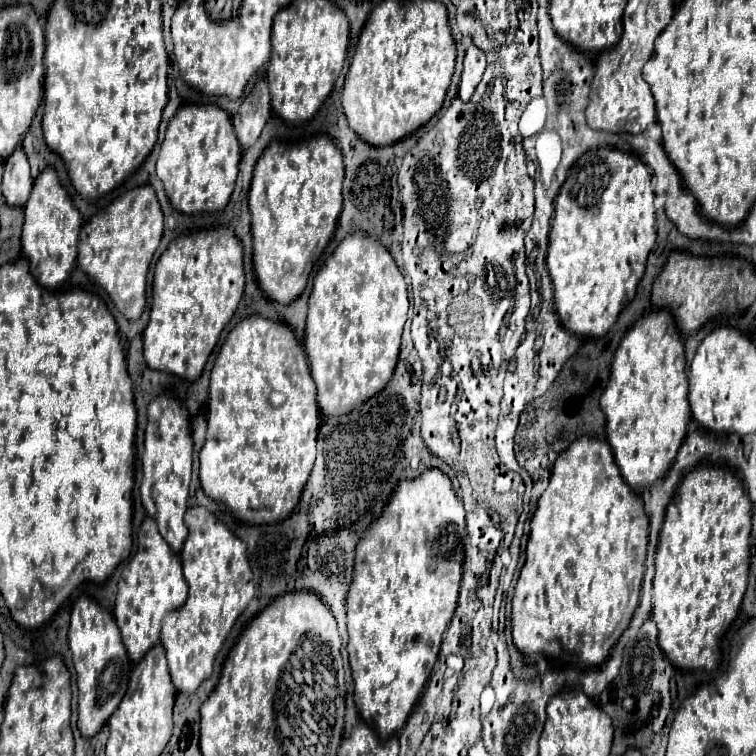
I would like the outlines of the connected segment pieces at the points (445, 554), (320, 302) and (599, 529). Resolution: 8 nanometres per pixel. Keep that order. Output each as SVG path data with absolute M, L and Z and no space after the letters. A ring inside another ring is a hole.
M430 468L422 472L422 476L398 482L382 514L366 528L356 546L354 576L346 596L346 628L350 636L346 650L356 682L354 700L358 712L380 738L402 728L434 668L442 634L458 606L464 572L464 542L466 518L462 500L456 496L450 478L442 470Z
M354 232L346 236L314 276L314 290L308 302L304 348L308 354L312 378L318 388L318 404L322 414L342 416L344 412L350 412L350 408L358 408L358 404L366 402L366 398L374 396L388 384L398 362L406 312L406 282L398 272L392 254L370 234Z
M590 436L574 440L568 450L558 456L550 484L538 500L526 546L526 562L512 598L512 636L516 648L526 656L526 662L534 662L540 652L550 660L566 664L566 650L572 650L582 666L602 664L620 634L628 628L638 606L646 546L648 516L644 502L622 480L610 444Z

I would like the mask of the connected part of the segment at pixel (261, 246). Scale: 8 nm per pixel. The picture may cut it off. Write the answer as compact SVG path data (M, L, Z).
M326 134L286 144L272 140L254 168L250 186L250 214L254 236L254 270L260 288L276 302L296 300L312 272L314 262L330 242L342 210L344 156Z

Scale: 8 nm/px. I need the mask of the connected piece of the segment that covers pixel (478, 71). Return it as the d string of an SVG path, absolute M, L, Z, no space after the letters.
M474 44L466 50L466 58L464 58L464 70L462 70L462 80L460 80L460 88L458 88L458 98L462 102L468 102L470 96L474 94L478 82L482 80L486 68L486 56L480 48L476 48Z

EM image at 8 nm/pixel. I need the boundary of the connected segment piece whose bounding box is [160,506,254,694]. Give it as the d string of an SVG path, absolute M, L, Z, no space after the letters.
M194 506L186 510L184 522L188 526L188 538L180 552L180 560L190 592L184 606L166 612L160 642L166 648L172 684L178 692L188 694L212 674L216 652L226 640L236 618L254 596L254 582L246 544L236 538L216 514L204 506Z

